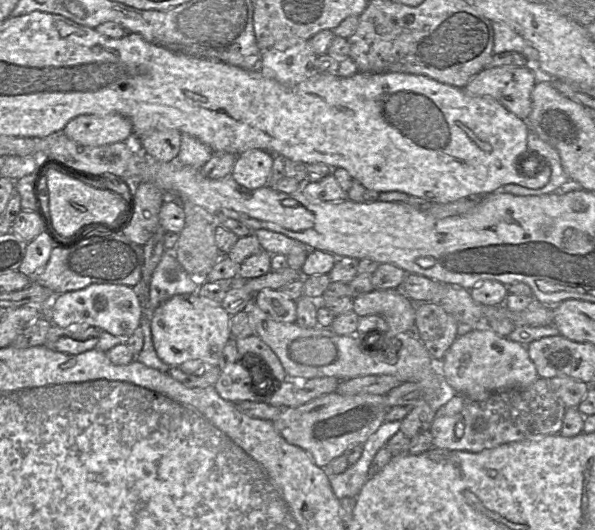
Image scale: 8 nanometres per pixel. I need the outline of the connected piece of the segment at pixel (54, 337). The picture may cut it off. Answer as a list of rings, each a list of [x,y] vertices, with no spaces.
[[[52,325],[44,346],[53,351],[78,355],[95,349],[102,331],[96,327],[60,328]]]

